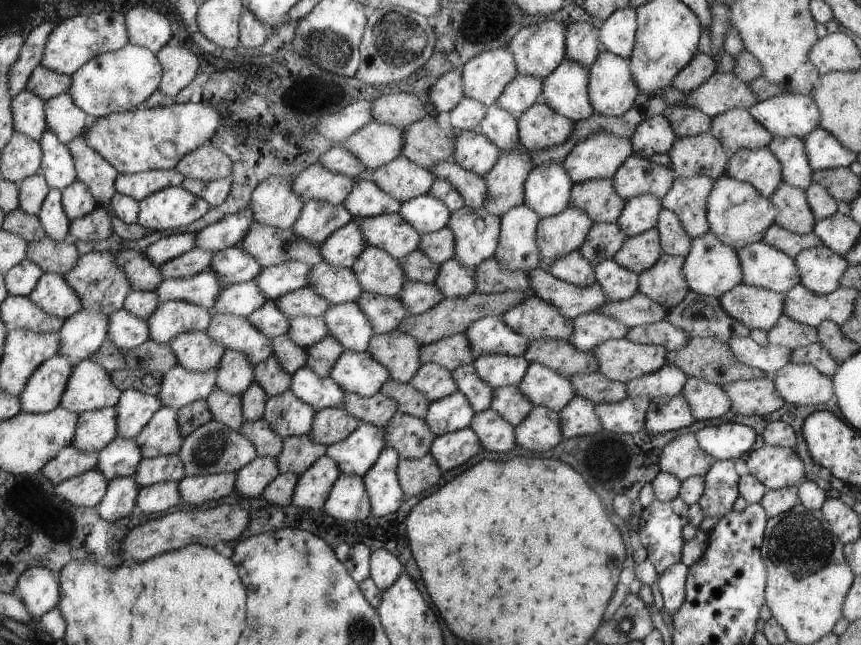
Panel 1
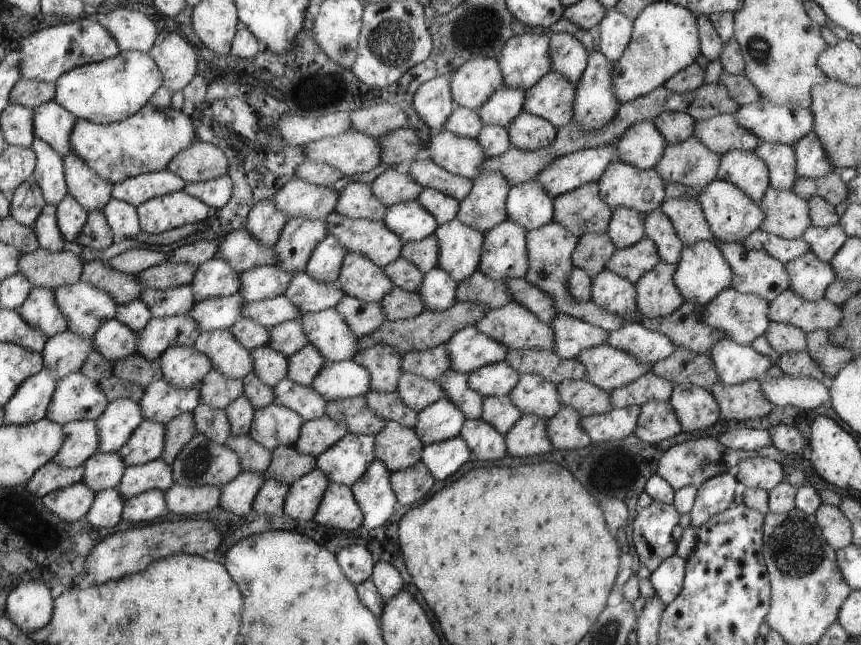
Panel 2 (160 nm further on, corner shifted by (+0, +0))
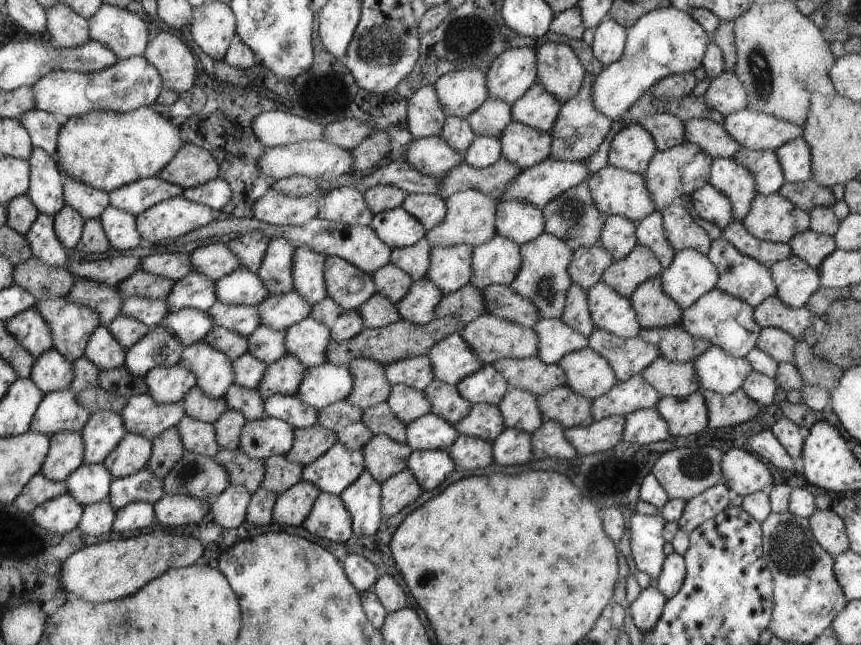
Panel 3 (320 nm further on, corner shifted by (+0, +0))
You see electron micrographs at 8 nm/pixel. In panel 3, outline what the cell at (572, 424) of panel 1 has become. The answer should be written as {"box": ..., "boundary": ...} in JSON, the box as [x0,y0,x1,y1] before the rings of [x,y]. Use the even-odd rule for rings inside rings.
{"box":[532,419,577,460],"boundary":[[[548,419],[544,420],[532,436],[534,460],[550,458],[550,456],[568,460],[577,456],[576,449],[567,441],[563,430],[561,424]]]}

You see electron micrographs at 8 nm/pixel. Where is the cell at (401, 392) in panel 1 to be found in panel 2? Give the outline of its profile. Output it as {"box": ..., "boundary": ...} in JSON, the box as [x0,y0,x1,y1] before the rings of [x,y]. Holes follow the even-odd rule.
{"box":[364,390,418,429],"boundary":[[[369,390],[364,397],[366,406],[386,422],[394,421],[409,429],[416,426],[418,413],[408,408],[396,391],[379,393]]]}

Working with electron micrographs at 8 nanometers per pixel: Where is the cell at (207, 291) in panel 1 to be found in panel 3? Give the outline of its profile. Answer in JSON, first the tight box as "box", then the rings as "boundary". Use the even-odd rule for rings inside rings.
{"box":[120,297,171,328],"boundary":[[[126,297],[120,315],[138,319],[142,324],[151,328],[160,324],[160,321],[171,310],[164,300],[152,300],[146,297]]]}

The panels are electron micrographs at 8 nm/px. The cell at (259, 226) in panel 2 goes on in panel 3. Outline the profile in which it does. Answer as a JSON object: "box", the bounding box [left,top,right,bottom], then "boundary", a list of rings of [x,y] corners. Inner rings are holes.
{"box":[228,232,269,273],"boundary":[[[251,232],[232,240],[228,246],[239,258],[243,270],[255,273],[262,266],[269,244],[269,238],[261,232]]]}

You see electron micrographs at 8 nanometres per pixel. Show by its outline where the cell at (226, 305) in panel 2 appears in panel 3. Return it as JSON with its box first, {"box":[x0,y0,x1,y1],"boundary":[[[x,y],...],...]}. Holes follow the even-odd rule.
{"box":[158,309,214,347],"boundary":[[[196,309],[170,311],[158,326],[179,337],[185,347],[201,341],[214,328],[209,314]]]}

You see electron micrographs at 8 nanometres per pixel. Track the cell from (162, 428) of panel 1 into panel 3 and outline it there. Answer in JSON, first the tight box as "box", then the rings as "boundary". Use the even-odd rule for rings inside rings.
{"box":[101,433,154,479],"boundary":[[[127,433],[119,446],[101,463],[115,479],[130,476],[147,466],[154,442],[146,437]]]}

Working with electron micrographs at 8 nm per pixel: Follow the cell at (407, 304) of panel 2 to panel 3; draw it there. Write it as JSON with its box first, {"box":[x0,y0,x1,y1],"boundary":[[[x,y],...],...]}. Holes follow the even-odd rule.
{"box":[355,293,401,329],"boundary":[[[380,293],[372,295],[355,311],[362,317],[365,328],[379,329],[401,320],[397,304],[390,302]]]}

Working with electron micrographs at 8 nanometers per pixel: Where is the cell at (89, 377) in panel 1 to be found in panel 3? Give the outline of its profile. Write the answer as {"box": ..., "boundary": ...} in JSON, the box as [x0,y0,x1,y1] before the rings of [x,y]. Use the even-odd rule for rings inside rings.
{"box":[31,388,90,437],"boundary":[[[68,388],[46,395],[35,412],[31,430],[49,437],[62,431],[80,433],[90,418],[90,410],[78,402],[78,394]]]}

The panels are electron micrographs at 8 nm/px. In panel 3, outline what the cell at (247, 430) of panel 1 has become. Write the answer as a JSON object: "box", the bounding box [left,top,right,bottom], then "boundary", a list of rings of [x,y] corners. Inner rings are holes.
{"box":[213,448,265,495],"boundary":[[[239,448],[236,450],[220,450],[213,458],[229,472],[232,485],[240,485],[253,495],[265,479],[265,464],[261,460],[250,458]]]}

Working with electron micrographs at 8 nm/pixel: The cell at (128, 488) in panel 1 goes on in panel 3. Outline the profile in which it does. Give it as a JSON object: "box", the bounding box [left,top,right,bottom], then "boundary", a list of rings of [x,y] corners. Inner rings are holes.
{"box":[78,500,116,538],"boundary":[[[107,500],[88,505],[78,523],[78,531],[96,538],[104,536],[104,534],[112,531],[116,515],[116,510],[112,508],[112,504],[108,503]]]}

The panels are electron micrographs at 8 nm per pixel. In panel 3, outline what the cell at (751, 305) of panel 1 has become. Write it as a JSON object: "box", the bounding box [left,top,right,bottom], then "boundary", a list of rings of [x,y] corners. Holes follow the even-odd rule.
{"box":[681,289,762,358],"boundary":[[[712,289],[702,296],[696,303],[683,309],[681,327],[691,337],[702,339],[723,348],[733,357],[746,358],[756,346],[762,328],[755,320],[755,307],[738,297]]]}

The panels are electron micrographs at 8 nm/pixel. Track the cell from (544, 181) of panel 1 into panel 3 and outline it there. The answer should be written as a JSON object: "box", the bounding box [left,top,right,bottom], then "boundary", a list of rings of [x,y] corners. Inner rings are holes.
{"box":[496,201,545,247],"boundary":[[[526,201],[499,202],[496,220],[497,234],[516,241],[521,247],[545,232],[542,210]]]}

